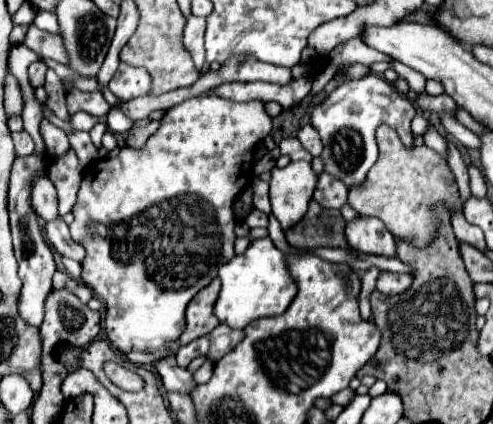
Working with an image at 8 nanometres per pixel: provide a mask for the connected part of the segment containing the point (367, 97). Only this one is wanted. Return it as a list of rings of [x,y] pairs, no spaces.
[[[369,74],[355,82],[345,82],[339,88],[335,88],[323,102],[315,104],[309,116],[311,126],[321,136],[323,152],[321,160],[327,174],[333,174],[333,178],[345,182],[345,186],[357,188],[365,182],[369,168],[377,160],[377,144],[375,144],[375,128],[379,124],[389,124],[397,130],[401,142],[405,148],[413,148],[413,132],[411,132],[411,120],[415,118],[417,110],[413,102],[399,94],[393,84],[383,80],[381,76]]]

